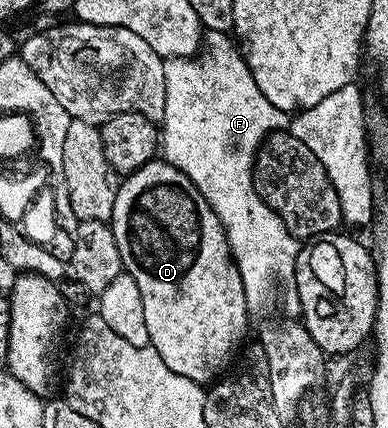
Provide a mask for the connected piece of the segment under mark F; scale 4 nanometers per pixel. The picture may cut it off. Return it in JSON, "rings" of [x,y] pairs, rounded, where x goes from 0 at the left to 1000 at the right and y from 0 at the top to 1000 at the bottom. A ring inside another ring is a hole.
{"rings":[[[546,70],[531,82],[528,124],[510,140],[436,136],[423,143],[420,154],[425,266],[415,283],[418,367],[466,402],[477,402],[477,411],[497,421],[503,437],[559,495],[585,544],[595,600],[626,657],[639,736],[693,734],[706,724],[709,703],[719,696],[719,657],[727,650],[763,647],[765,614],[776,603],[776,565],[747,547],[714,495],[693,486],[662,453],[652,393],[662,353],[688,320],[714,304],[742,301],[742,259],[683,234],[683,215],[662,206],[662,187],[652,187],[652,168],[639,159],[637,140],[626,133],[608,91],[572,70]]]}

